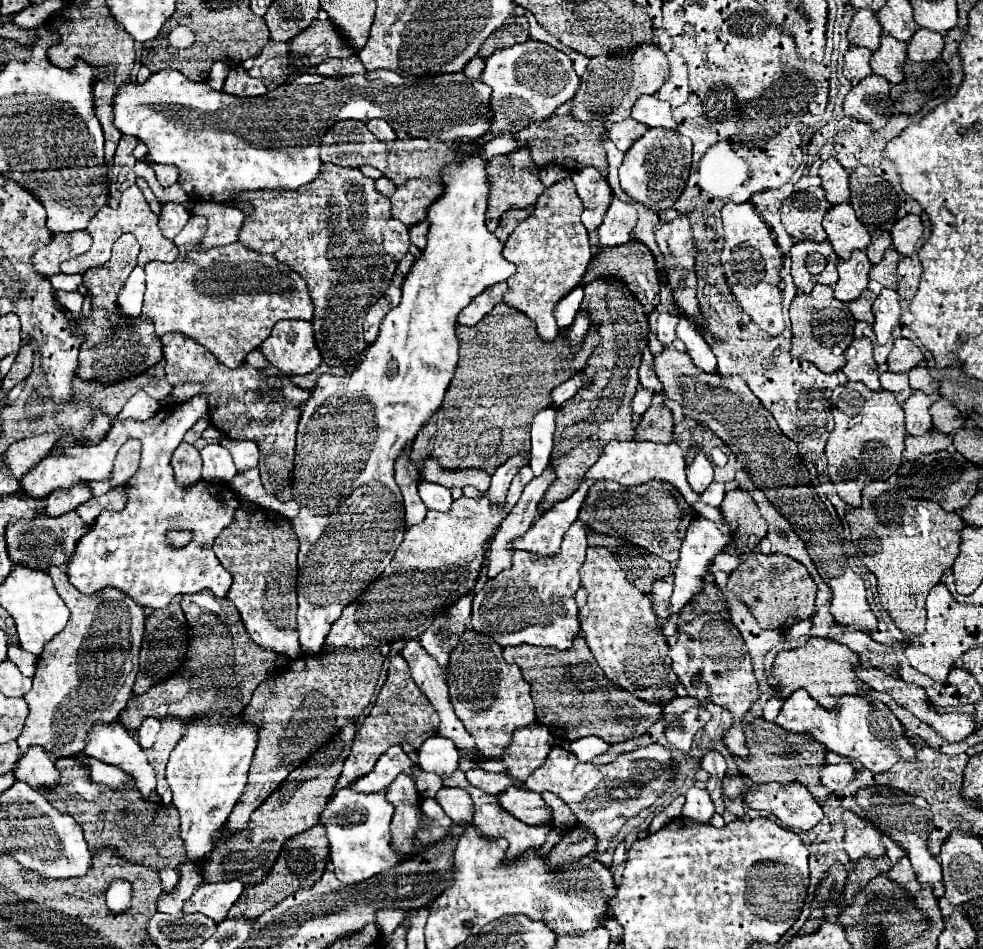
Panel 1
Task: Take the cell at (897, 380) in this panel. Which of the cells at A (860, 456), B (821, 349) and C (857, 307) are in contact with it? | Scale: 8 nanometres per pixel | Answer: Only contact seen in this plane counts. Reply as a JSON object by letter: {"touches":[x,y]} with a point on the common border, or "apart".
{"A":{"touches":[893,394]},"B":"apart","C":"apart"}

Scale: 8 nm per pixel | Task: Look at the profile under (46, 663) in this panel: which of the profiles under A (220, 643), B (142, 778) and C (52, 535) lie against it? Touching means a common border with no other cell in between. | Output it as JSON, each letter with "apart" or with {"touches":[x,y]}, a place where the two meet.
{"A":{"touches":[124,706]},"B":{"touches":[91,727]},"C":{"touches":[56,565]}}

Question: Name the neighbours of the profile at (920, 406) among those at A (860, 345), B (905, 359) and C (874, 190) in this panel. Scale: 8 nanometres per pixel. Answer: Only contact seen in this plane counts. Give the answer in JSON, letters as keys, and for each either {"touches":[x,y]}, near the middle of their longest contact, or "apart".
{"A":"apart","B":"apart","C":"apart"}

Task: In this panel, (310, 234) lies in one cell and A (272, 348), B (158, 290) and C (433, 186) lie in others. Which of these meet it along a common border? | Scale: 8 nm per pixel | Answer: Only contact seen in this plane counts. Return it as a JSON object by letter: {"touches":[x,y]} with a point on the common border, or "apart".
{"A":{"touches":[316,340]},"B":{"touches":[288,267]},"C":{"touches":[395,217]}}

